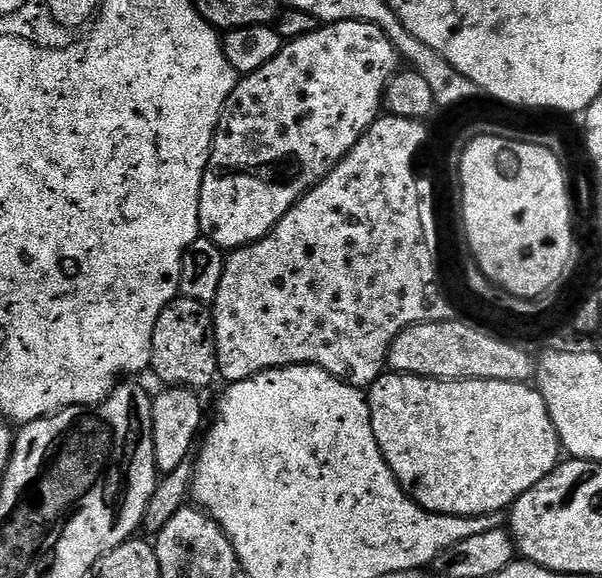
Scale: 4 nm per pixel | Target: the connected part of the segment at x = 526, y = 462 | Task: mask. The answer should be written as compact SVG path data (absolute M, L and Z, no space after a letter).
M383 372L368 388L370 404L370 423L372 432L380 444L380 452L392 468L396 480L402 485L402 491L418 506L429 510L431 514L439 516L453 516L456 518L476 518L479 516L494 516L497 510L505 511L513 506L515 500L528 488L540 484L557 466L564 451L558 441L558 433L552 424L552 416L548 412L542 393L533 385L524 382L505 382L504 380L484 380L483 378L464 378L461 380L443 380L440 378L421 378L411 374L396 374Z

